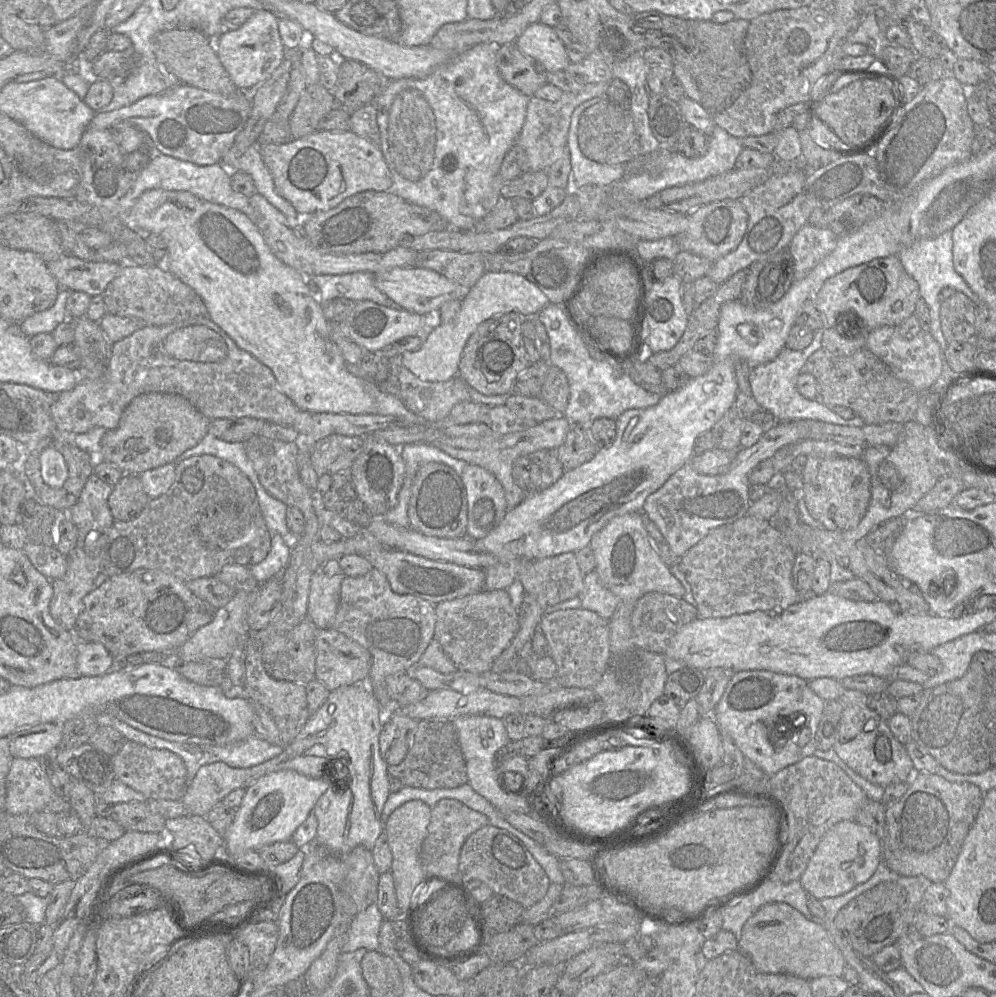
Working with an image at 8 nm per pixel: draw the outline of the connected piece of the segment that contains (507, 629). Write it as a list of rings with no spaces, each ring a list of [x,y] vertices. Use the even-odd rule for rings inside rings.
[[[506,589],[480,591],[472,595],[441,601],[435,604],[436,624],[434,637],[457,671],[482,673],[491,669],[492,663],[505,650],[518,628],[518,611],[513,607]]]

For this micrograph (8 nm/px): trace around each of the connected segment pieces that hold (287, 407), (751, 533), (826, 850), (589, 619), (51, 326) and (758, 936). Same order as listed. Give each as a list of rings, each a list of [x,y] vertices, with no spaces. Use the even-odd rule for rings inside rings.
[[[208,316],[195,317],[165,326],[146,326],[128,337],[112,343],[106,372],[99,378],[80,378],[71,390],[64,391],[50,408],[55,429],[85,433],[96,427],[117,427],[130,402],[140,394],[158,392],[177,394],[188,399],[209,419],[251,417],[293,427],[299,435],[319,441],[332,434],[364,437],[376,430],[411,426],[398,417],[378,414],[314,413],[301,410],[279,388],[273,372],[253,355],[239,348],[233,339]]]
[[[747,514],[711,530],[680,559],[680,569],[691,587],[696,603],[697,619],[729,617],[754,611],[781,611],[797,603],[806,595],[800,595],[792,583],[796,554],[782,534],[768,521]]]
[[[855,820],[840,821],[823,836],[799,880],[807,893],[816,899],[836,897],[867,881],[881,859],[879,836]]]
[[[583,608],[544,613],[538,623],[548,642],[548,655],[556,664],[555,683],[559,687],[592,688],[602,678],[610,661],[609,621]]]
[[[62,288],[55,303],[48,309],[34,313],[20,323],[21,330],[28,337],[39,333],[52,333],[62,322],[68,320],[67,299],[73,291]]]
[[[784,902],[762,906],[745,922],[738,940],[738,949],[761,973],[793,975],[806,980],[821,976],[841,977],[846,965],[843,954],[827,928],[807,919]]]

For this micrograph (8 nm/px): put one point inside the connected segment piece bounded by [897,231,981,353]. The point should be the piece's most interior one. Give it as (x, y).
(929, 262)

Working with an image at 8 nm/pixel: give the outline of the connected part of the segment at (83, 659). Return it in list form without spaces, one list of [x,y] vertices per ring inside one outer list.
[[[79,641],[76,664],[80,676],[95,677],[114,669],[114,657],[101,643]]]

